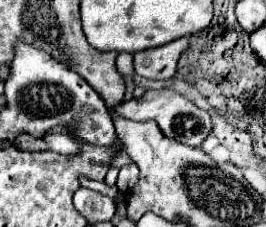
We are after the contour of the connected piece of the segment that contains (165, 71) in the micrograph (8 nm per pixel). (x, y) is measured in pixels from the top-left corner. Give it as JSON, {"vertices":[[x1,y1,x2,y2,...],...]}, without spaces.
{"vertices":[[187,37,133,55,133,69,145,79,171,79,177,73,179,55,187,49]]}

